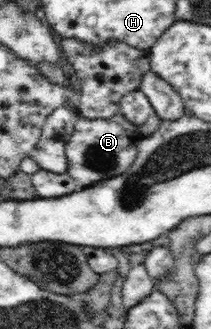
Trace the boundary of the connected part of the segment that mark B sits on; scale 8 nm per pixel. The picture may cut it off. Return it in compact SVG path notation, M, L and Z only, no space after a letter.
M120 113L109 119L77 120L66 145L67 172L78 186L83 187L117 177L125 173L135 161L138 143L143 137L137 131L137 125L127 121Z

